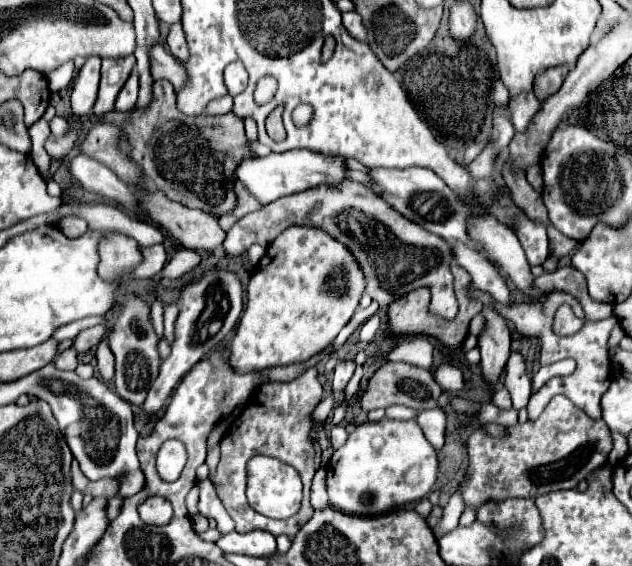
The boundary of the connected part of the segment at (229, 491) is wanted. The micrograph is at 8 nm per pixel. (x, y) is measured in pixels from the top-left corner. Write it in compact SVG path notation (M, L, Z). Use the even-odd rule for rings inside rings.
M308 368L302 376L290 380L290 382L268 382L262 384L262 392L254 394L248 406L242 408L238 418L234 420L234 430L228 432L220 446L222 446L222 456L220 464L212 476L212 484L236 522L238 532L250 532L250 530L268 530L274 536L288 534L294 538L294 534L310 520L314 514L314 508L310 506L310 482L314 476L314 446L310 442L310 412L316 408L316 404L322 400L322 384L318 380L318 370ZM256 454L266 454L272 458L278 458L290 466L294 466L304 482L304 494L306 494L306 508L300 508L296 516L290 516L286 520L274 520L258 514L252 510L246 502L246 460Z

